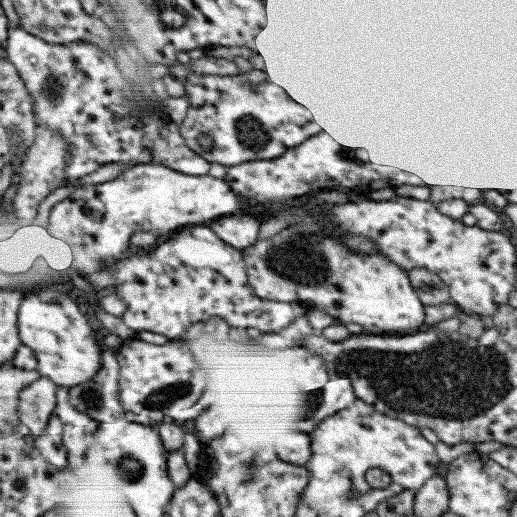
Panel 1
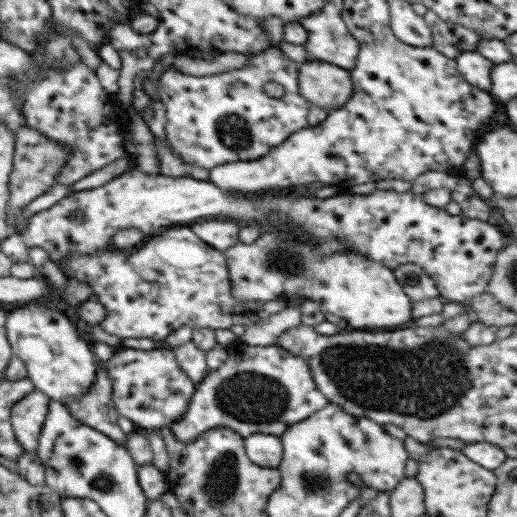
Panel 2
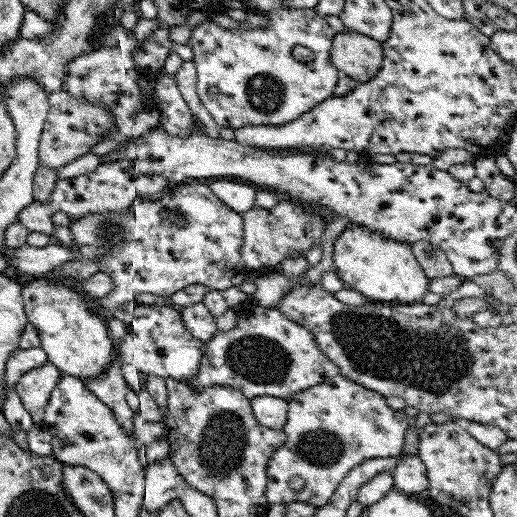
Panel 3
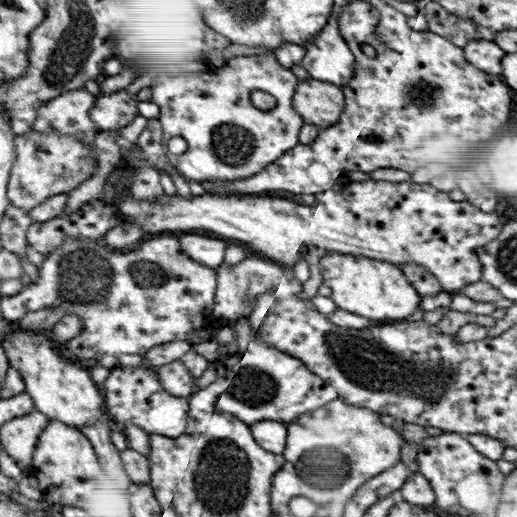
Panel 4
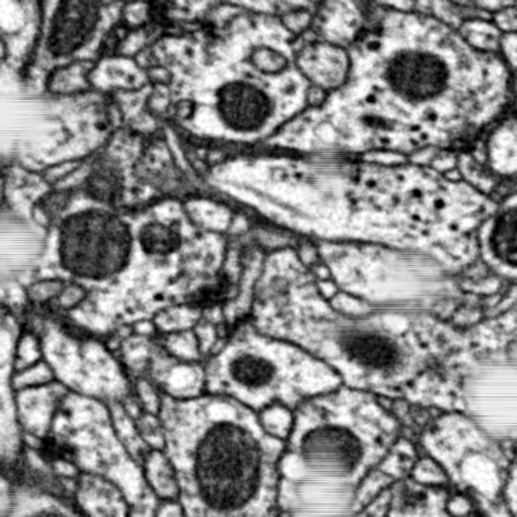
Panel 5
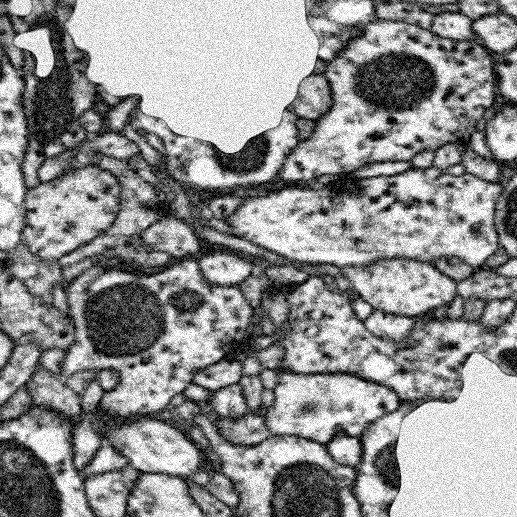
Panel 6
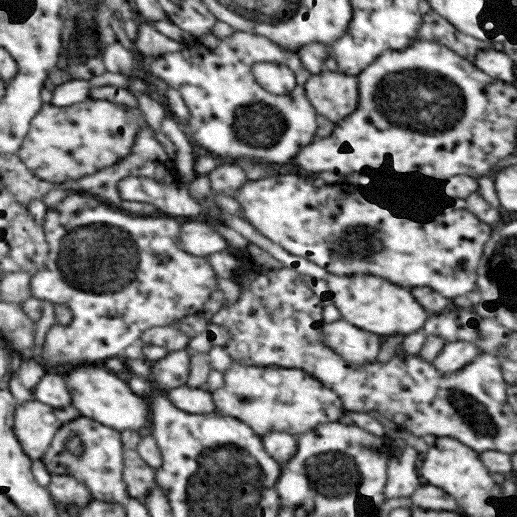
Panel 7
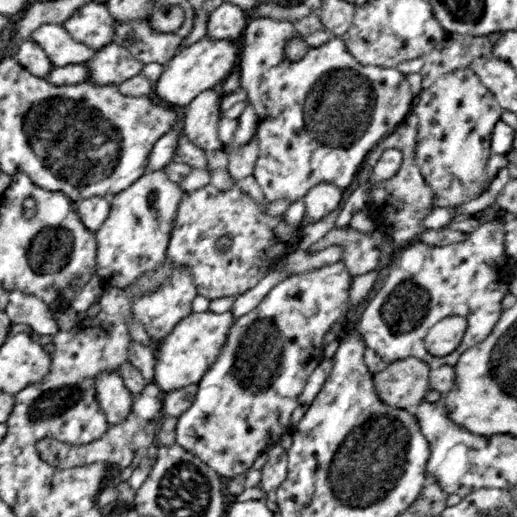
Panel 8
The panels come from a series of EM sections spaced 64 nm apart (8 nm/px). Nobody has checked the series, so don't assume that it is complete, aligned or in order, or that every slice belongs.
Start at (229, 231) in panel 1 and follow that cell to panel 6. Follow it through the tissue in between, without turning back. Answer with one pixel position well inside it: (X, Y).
(223, 270)

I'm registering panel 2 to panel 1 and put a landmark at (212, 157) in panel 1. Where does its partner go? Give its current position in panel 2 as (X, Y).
(194, 159)

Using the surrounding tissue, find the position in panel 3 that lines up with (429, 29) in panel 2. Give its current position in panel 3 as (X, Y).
(465, 5)

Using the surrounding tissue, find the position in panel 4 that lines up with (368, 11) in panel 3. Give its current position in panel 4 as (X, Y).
(327, 54)

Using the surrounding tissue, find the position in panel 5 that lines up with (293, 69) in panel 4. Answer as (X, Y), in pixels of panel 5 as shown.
(298, 29)

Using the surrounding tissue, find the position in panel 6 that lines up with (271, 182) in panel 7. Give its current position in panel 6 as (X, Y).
(271, 199)

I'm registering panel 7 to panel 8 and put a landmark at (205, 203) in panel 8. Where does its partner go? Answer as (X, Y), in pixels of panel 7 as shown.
(236, 347)

